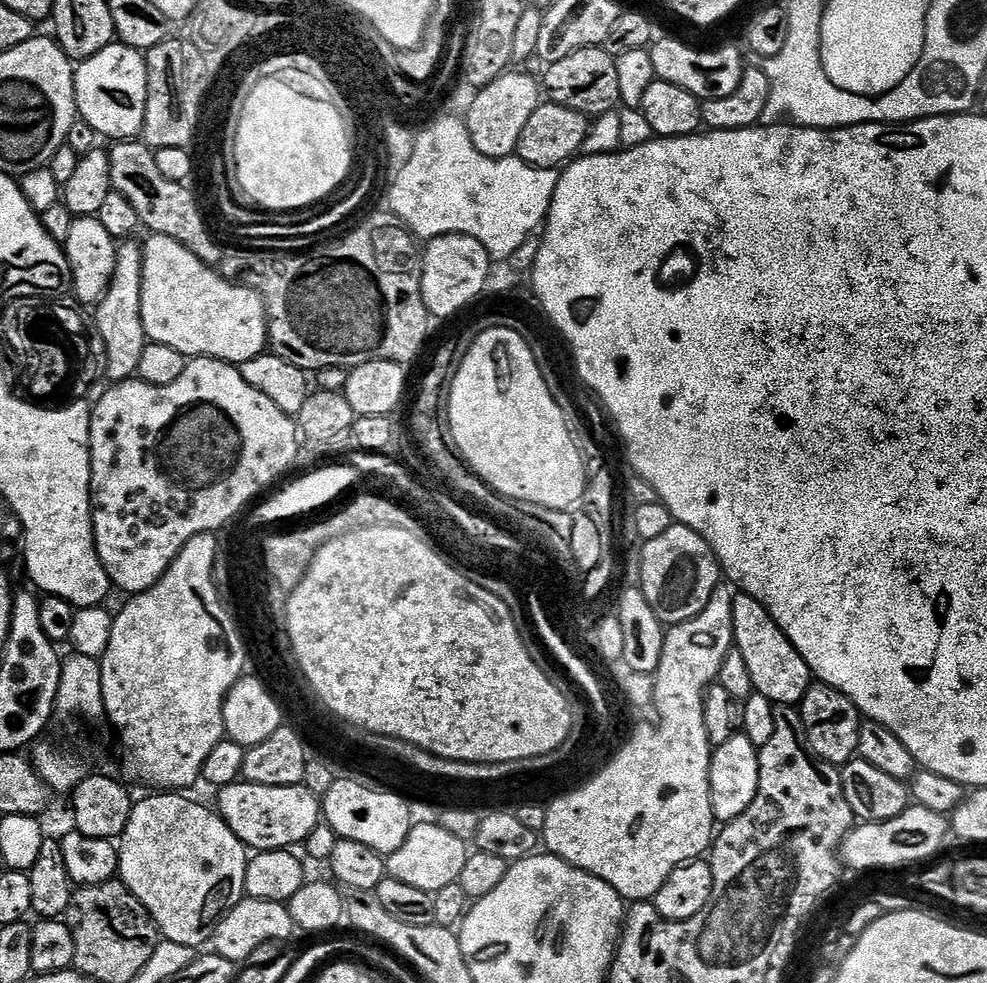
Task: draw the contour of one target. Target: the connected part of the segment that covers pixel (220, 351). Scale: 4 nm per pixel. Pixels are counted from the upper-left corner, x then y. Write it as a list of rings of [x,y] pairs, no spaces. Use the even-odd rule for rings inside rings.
[[[155,234],[147,237],[148,241],[143,241],[144,250],[144,269],[142,270],[142,322],[144,323],[145,337],[151,343],[165,344],[174,350],[178,350],[185,358],[195,358],[198,356],[209,356],[215,360],[227,360],[229,364],[241,365],[245,364],[250,358],[265,355],[268,343],[268,315],[264,309],[264,300],[252,288],[245,288],[239,282],[233,282],[222,278],[213,268],[207,268],[200,259],[194,254],[190,254],[190,250],[186,250],[186,246],[182,246],[178,242],[174,242],[174,238],[166,238],[165,236],[157,236]]]

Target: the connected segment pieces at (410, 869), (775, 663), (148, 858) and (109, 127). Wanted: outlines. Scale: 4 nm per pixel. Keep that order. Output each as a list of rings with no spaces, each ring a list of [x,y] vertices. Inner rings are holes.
[[[439,822],[417,823],[410,830],[406,842],[402,842],[402,846],[398,846],[398,850],[387,857],[386,872],[391,879],[406,882],[406,886],[414,886],[431,894],[442,890],[442,886],[450,886],[459,881],[468,855],[469,845],[462,838],[454,838],[454,834],[446,831]]]
[[[736,594],[732,597],[732,609],[734,610],[732,631],[734,648],[742,654],[742,658],[746,658],[755,695],[765,696],[774,706],[799,705],[801,698],[808,693],[814,683],[812,671],[806,666],[802,654],[794,650],[790,638],[782,634],[778,622],[770,618],[762,602],[743,594]]]
[[[168,790],[163,794],[148,794],[145,800],[137,799],[132,806],[132,813],[130,814],[130,822],[126,822],[126,830],[118,837],[118,851],[120,854],[120,866],[118,869],[119,879],[124,881],[134,895],[138,898],[138,902],[142,902],[142,906],[148,915],[151,916],[157,929],[164,940],[169,940],[175,944],[181,944],[187,948],[199,949],[200,944],[207,945],[212,938],[212,932],[221,916],[228,911],[234,904],[239,904],[241,900],[245,899],[244,883],[246,882],[246,866],[248,865],[250,856],[246,851],[242,841],[235,836],[226,826],[226,822],[215,811],[212,812],[208,808],[203,808],[196,800],[187,800],[187,795],[177,794],[175,791]]]
[[[119,42],[107,44],[89,60],[81,60],[75,65],[76,110],[81,121],[84,120],[100,136],[109,136],[109,141],[135,140],[144,131],[146,118],[146,98],[148,97],[148,71],[144,61],[145,53]]]

